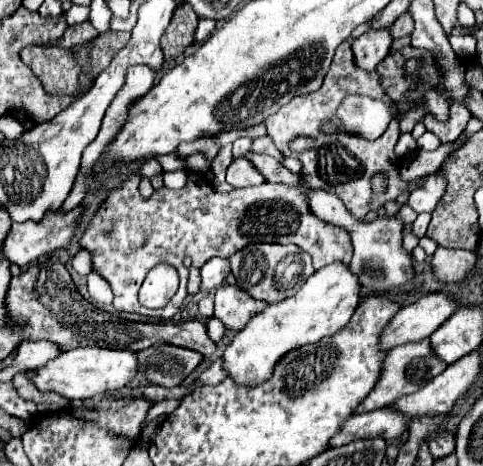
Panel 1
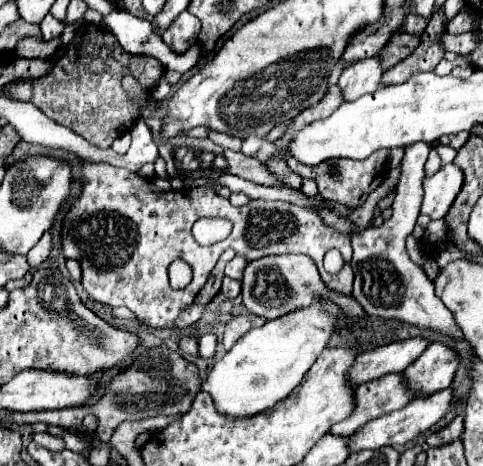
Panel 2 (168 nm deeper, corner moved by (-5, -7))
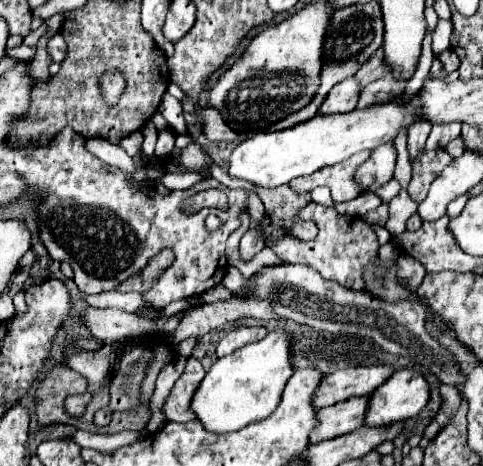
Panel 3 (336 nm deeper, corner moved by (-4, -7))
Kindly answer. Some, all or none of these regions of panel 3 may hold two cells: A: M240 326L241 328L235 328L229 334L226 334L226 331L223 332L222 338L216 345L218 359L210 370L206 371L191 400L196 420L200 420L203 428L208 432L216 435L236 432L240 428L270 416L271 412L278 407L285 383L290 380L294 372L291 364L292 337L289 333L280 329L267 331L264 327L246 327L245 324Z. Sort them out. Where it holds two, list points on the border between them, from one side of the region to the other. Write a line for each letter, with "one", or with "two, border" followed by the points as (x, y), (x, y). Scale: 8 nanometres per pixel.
A: two, border (268, 331), (259, 340), (246, 343), (231, 353), (218, 358)

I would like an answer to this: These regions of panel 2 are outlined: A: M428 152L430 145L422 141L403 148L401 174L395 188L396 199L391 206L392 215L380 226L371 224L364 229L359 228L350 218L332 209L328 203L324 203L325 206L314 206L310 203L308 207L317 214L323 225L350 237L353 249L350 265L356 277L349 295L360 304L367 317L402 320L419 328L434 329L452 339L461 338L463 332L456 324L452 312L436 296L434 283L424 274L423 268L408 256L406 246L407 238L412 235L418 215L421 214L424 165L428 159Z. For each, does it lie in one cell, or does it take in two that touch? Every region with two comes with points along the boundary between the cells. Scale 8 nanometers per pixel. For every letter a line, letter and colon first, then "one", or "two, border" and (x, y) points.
A: one

